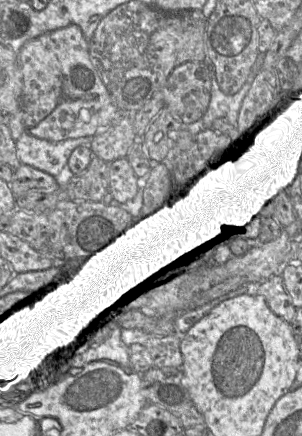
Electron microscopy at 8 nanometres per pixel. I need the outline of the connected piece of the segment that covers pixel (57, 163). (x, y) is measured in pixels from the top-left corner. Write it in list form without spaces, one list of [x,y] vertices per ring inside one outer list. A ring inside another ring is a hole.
[[[22,134],[22,136],[16,141],[16,151],[21,164],[32,166],[58,178],[62,173],[65,175],[71,173],[68,167],[68,160],[71,153],[79,146],[90,147],[92,140],[92,136],[85,136],[60,142],[52,142],[37,138],[30,134]]]

